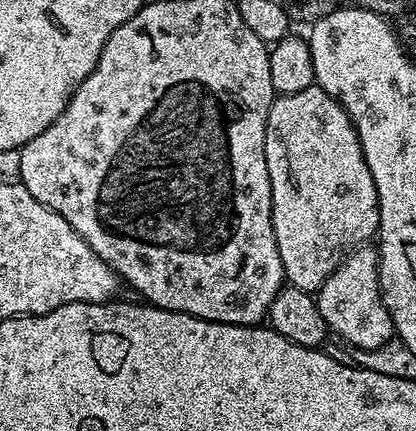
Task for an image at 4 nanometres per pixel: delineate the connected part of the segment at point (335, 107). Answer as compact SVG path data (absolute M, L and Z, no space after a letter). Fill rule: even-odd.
M319 85L306 87L306 91L294 91L294 95L279 94L270 107L270 115L266 119L266 167L270 171L270 191L272 192L272 226L274 239L278 243L278 255L282 255L282 267L287 284L298 287L302 291L315 294L334 275L336 268L344 262L348 254L367 246L368 241L377 236L380 228L380 208L378 207L378 191L374 187L374 175L370 175L370 167L366 163L366 155L362 151L360 136L356 134L356 125L348 112L336 102L329 93L322 91Z

